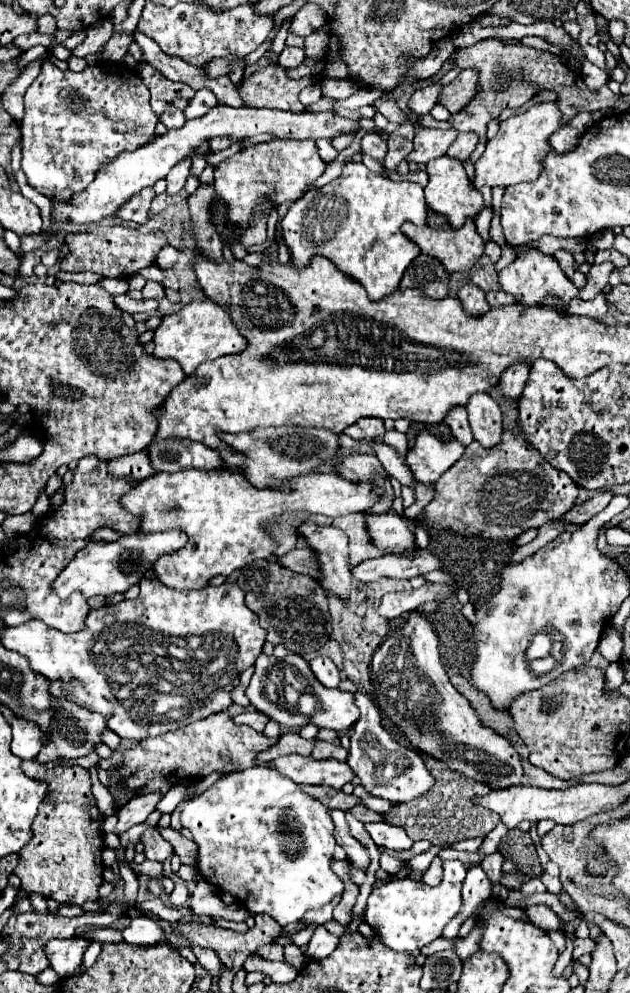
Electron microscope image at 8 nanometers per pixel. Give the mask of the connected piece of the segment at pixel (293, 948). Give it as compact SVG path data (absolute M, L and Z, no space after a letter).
M296 943L284 945L284 961L294 965L296 969L302 969L304 963L306 963L306 959L304 959L304 955L302 955L302 951L300 951L300 947Z

